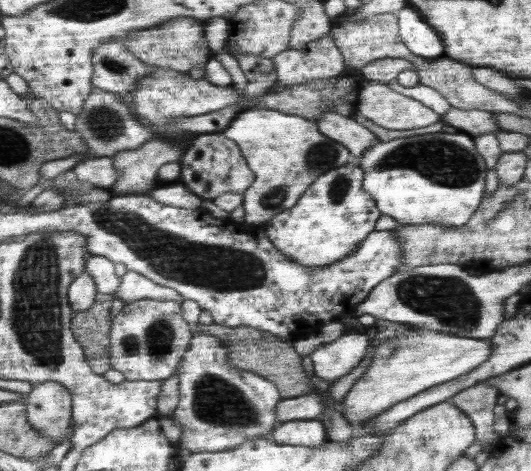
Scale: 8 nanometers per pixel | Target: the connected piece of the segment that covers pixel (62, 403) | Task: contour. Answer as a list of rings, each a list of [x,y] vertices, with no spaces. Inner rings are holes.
[[[36,384],[26,396],[30,422],[44,435],[62,442],[72,424],[72,396],[62,384]]]

